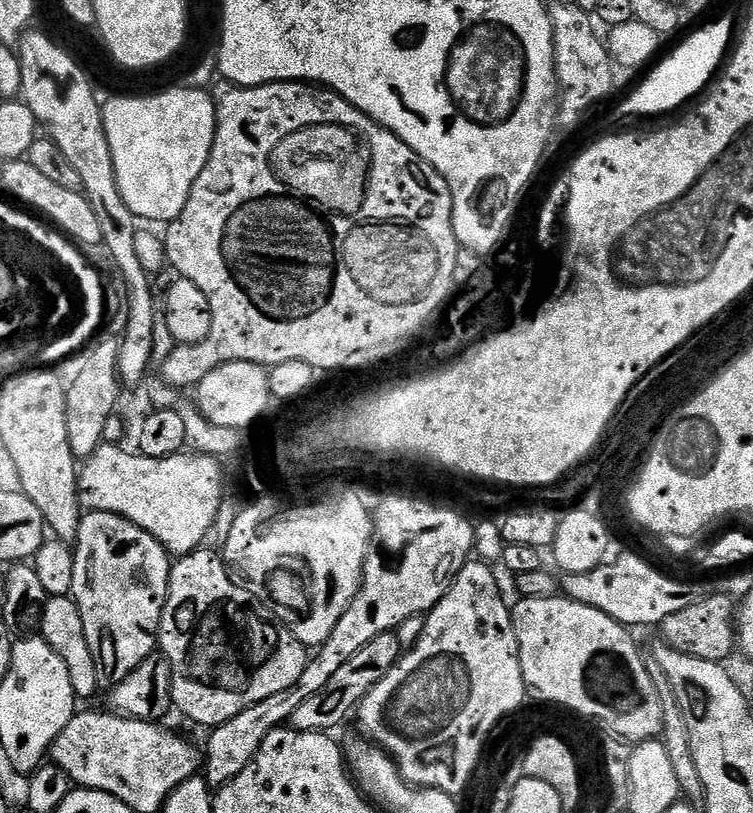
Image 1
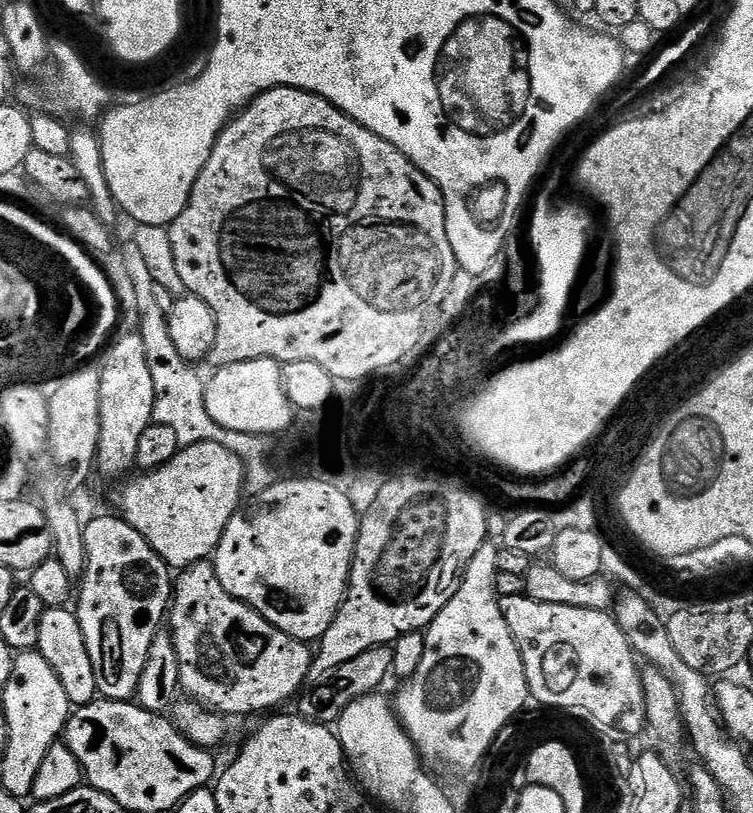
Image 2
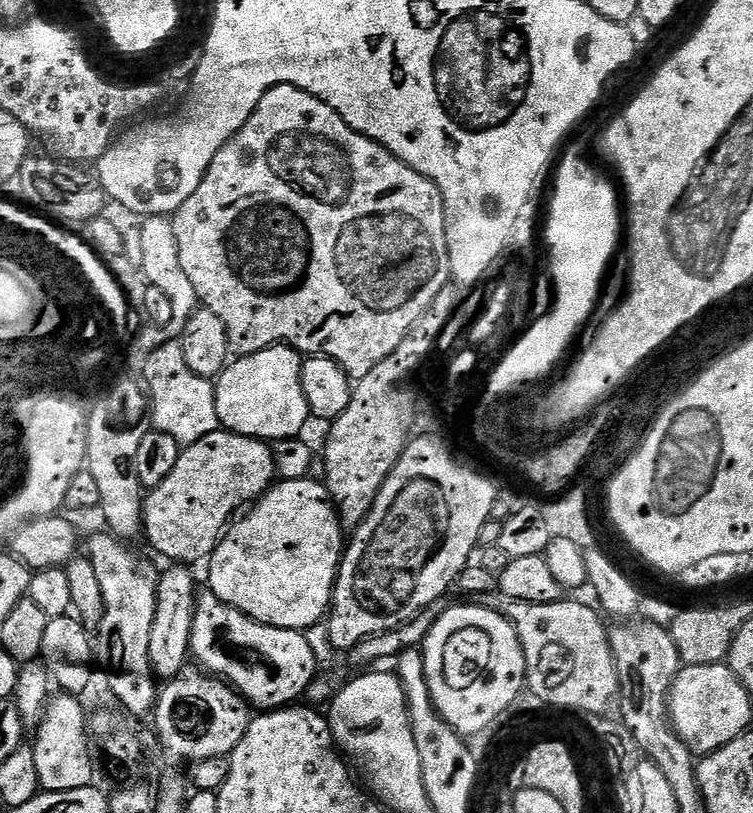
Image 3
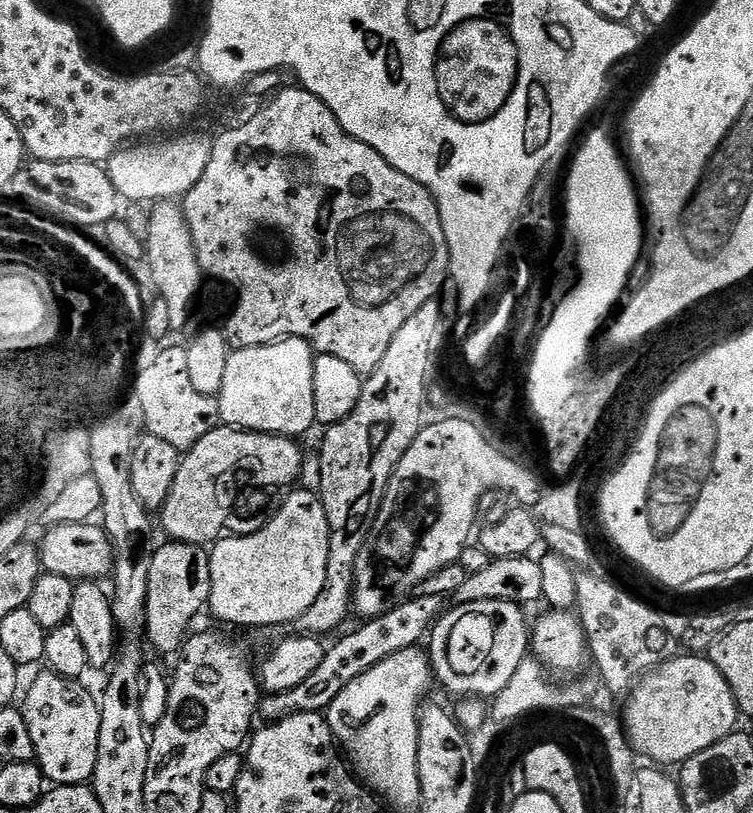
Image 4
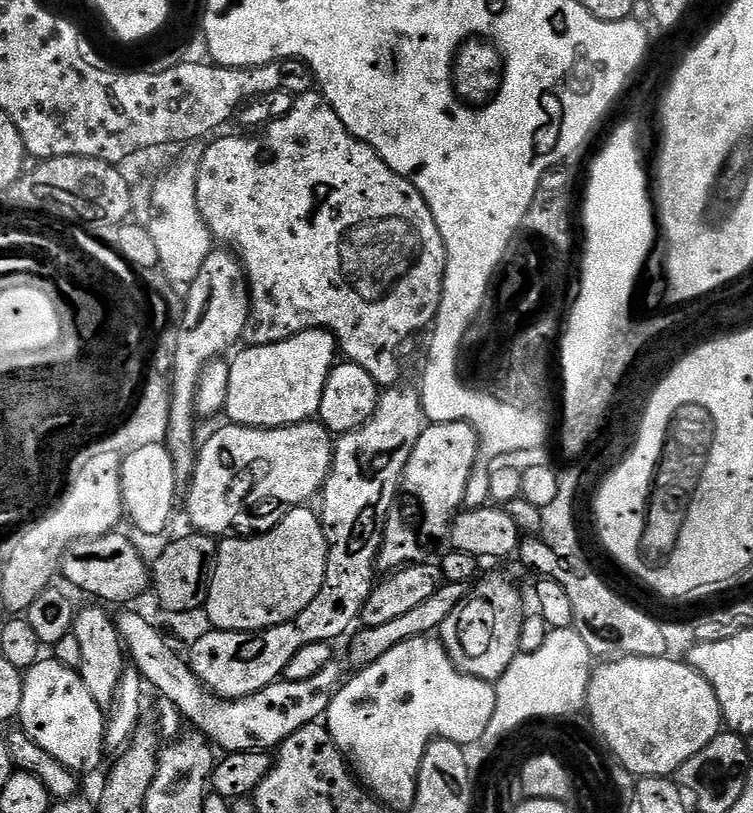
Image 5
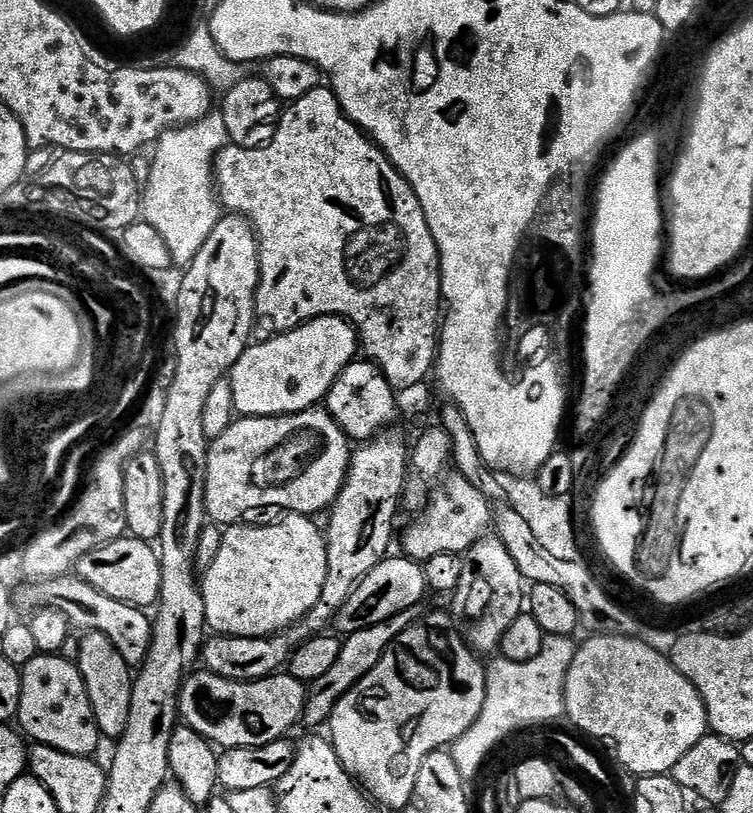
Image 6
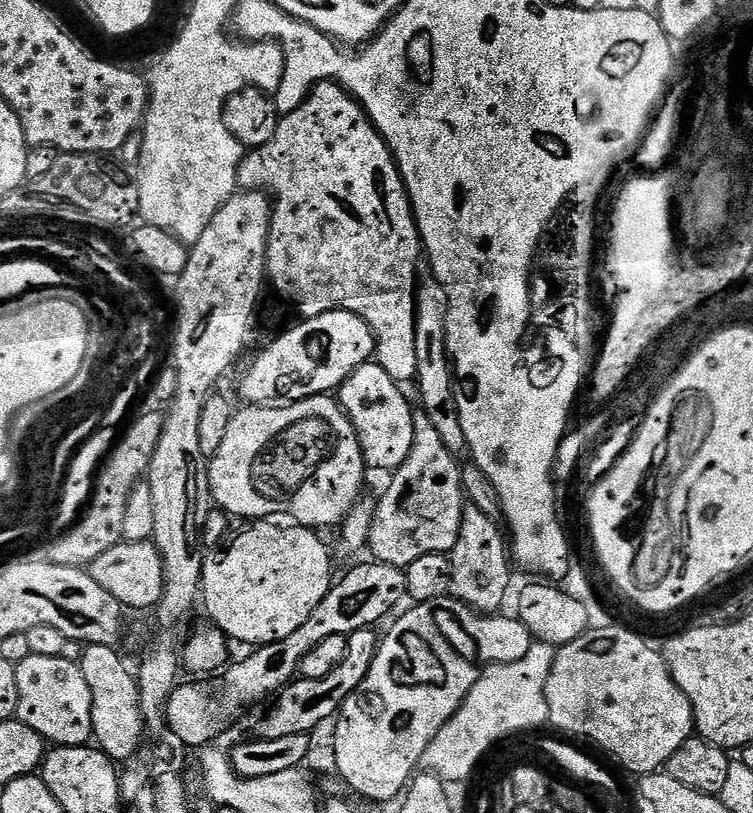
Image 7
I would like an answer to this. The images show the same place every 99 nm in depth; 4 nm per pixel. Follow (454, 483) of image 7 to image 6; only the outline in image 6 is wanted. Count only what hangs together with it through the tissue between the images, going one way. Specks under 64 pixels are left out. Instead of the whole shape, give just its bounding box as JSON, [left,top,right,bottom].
[403,474,493,562]

